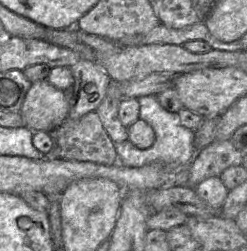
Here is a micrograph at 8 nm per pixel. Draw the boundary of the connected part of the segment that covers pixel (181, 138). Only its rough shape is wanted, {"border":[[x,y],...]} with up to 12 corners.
{"border":[[156,95],[138,98],[139,118],[155,133],[147,149],[115,143],[120,162],[189,167],[194,131]]}

